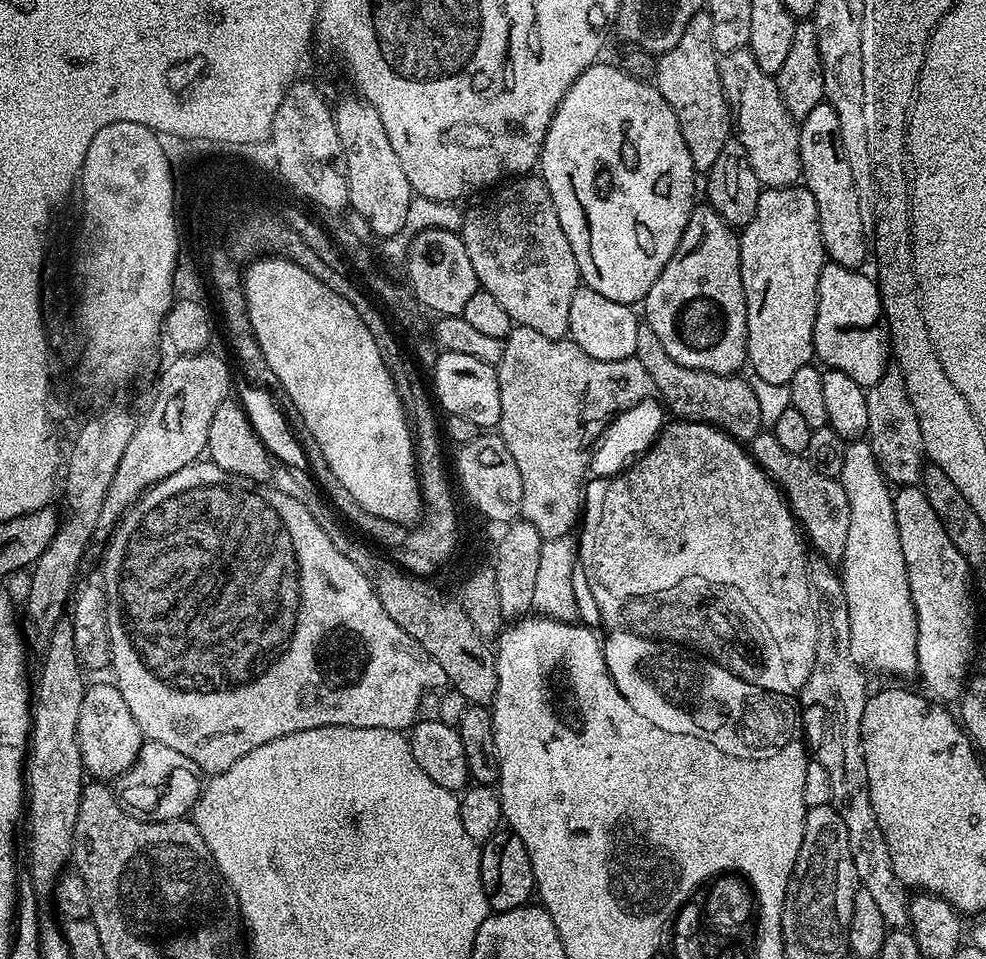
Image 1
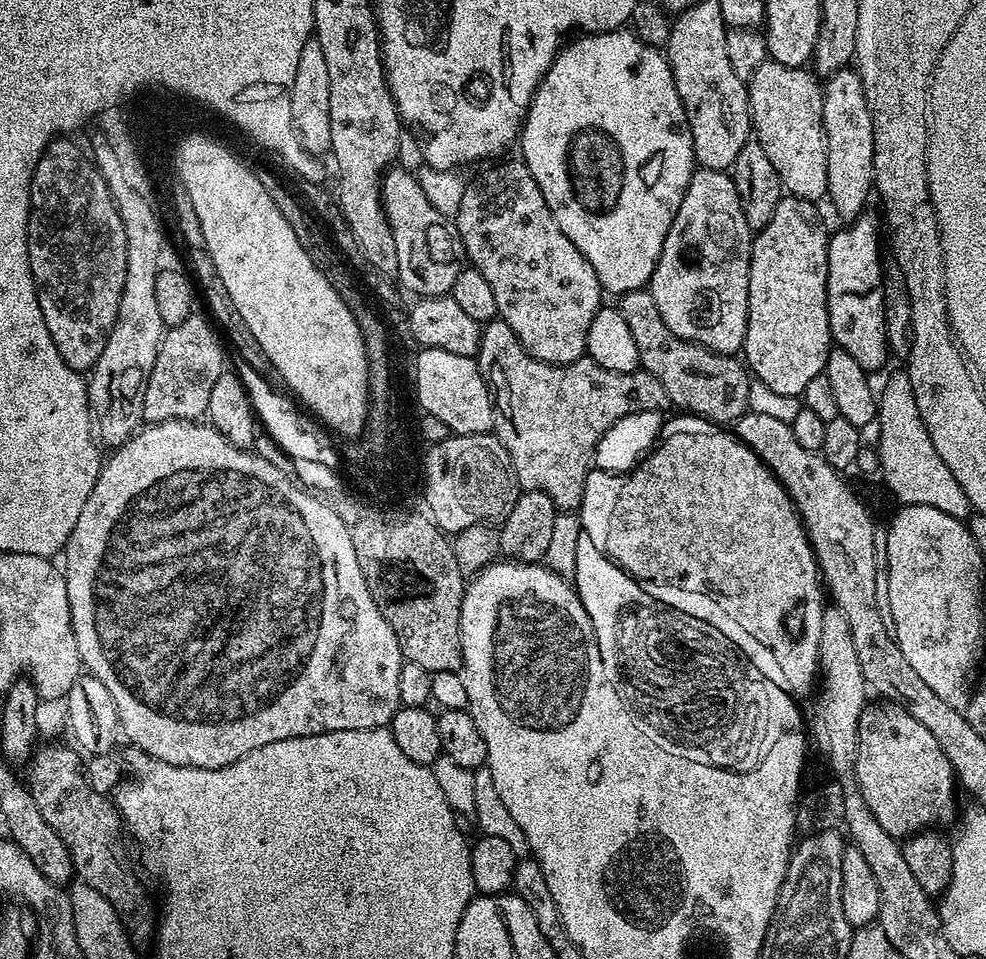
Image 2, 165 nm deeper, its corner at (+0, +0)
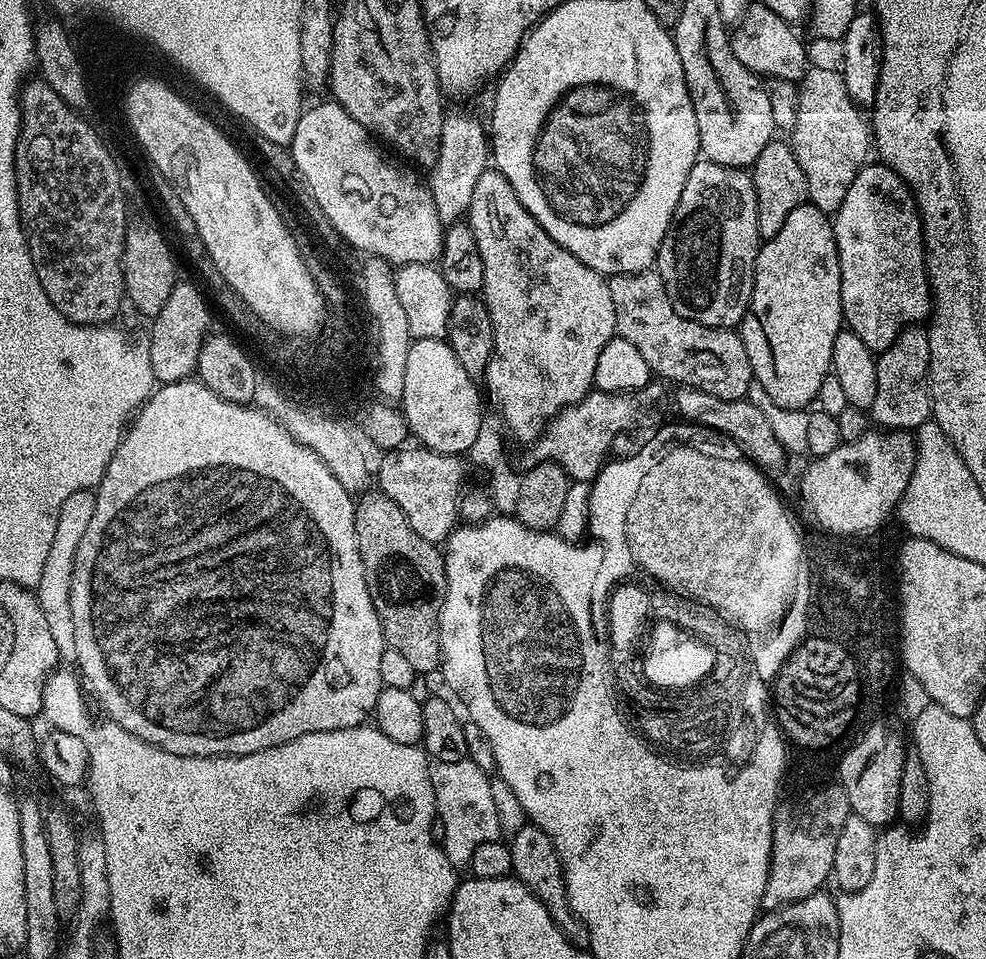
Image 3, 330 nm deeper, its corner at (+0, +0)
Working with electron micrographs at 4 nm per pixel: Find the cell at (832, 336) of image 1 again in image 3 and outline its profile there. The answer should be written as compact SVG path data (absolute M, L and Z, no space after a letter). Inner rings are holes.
M869 162L858 170L854 182L850 182L850 190L846 190L846 198L842 198L842 206L838 206L838 210L831 217L831 221L834 238L838 246L840 273L842 274L842 314L844 315L844 324L847 331L858 334L858 338L862 338L862 342L866 342L866 346L870 346L872 352L877 354L885 352L894 342L894 338L898 338L898 334L902 334L904 328L923 325L932 314L932 288L928 285L928 271L924 261L924 235L922 234L920 211L916 205L914 194L910 190L908 183L897 172L890 170L890 166L879 162Z

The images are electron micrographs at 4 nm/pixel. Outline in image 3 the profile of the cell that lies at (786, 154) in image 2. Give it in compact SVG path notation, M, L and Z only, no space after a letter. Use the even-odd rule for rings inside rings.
M809 67L804 79L799 81L798 118L790 133L790 143L802 174L806 174L808 200L818 210L835 214L850 190L850 182L858 170L869 163L874 148L874 137L861 105L850 98L846 90L843 71L832 68Z

